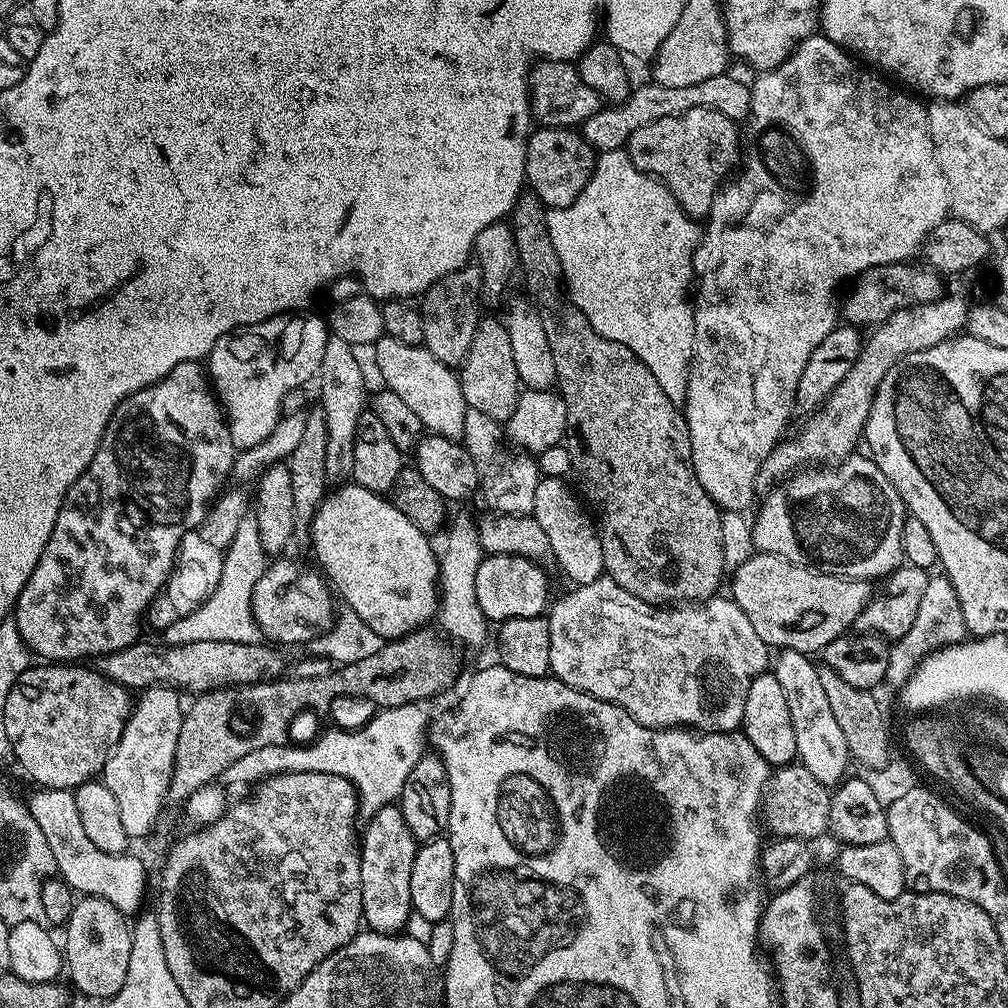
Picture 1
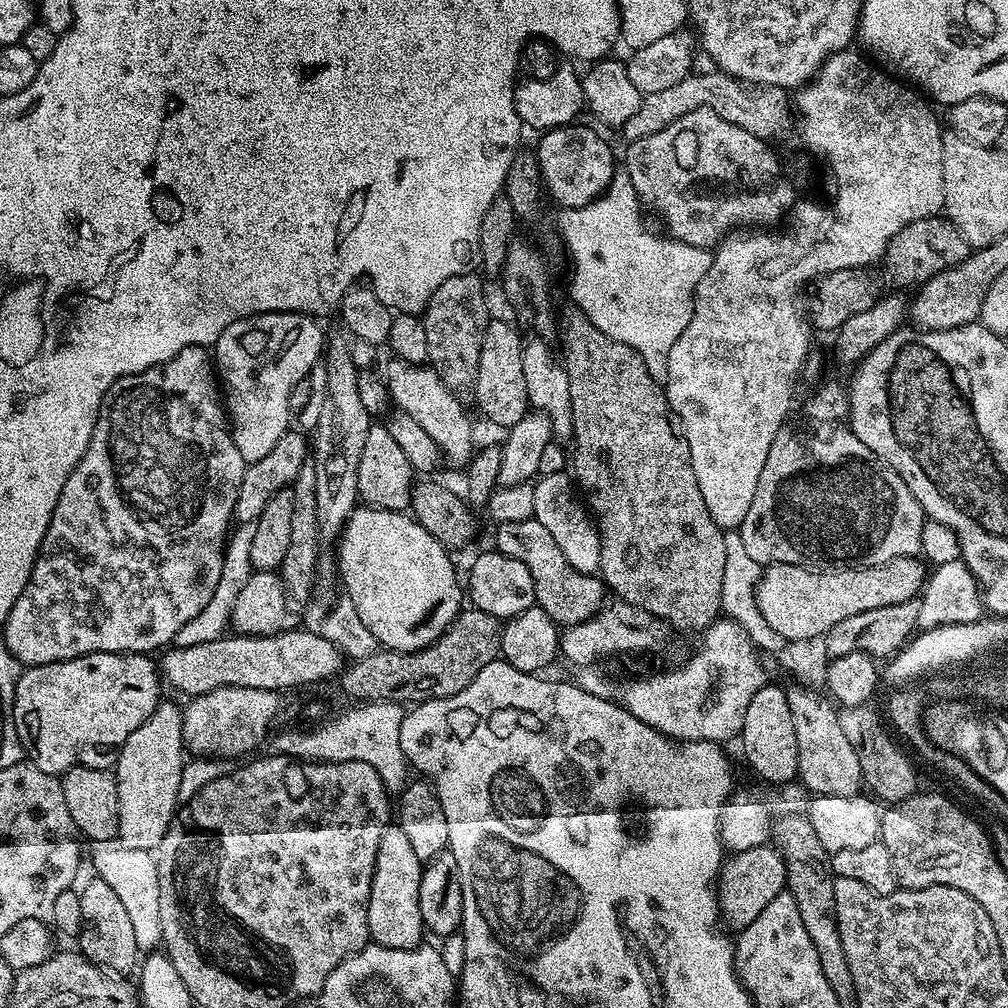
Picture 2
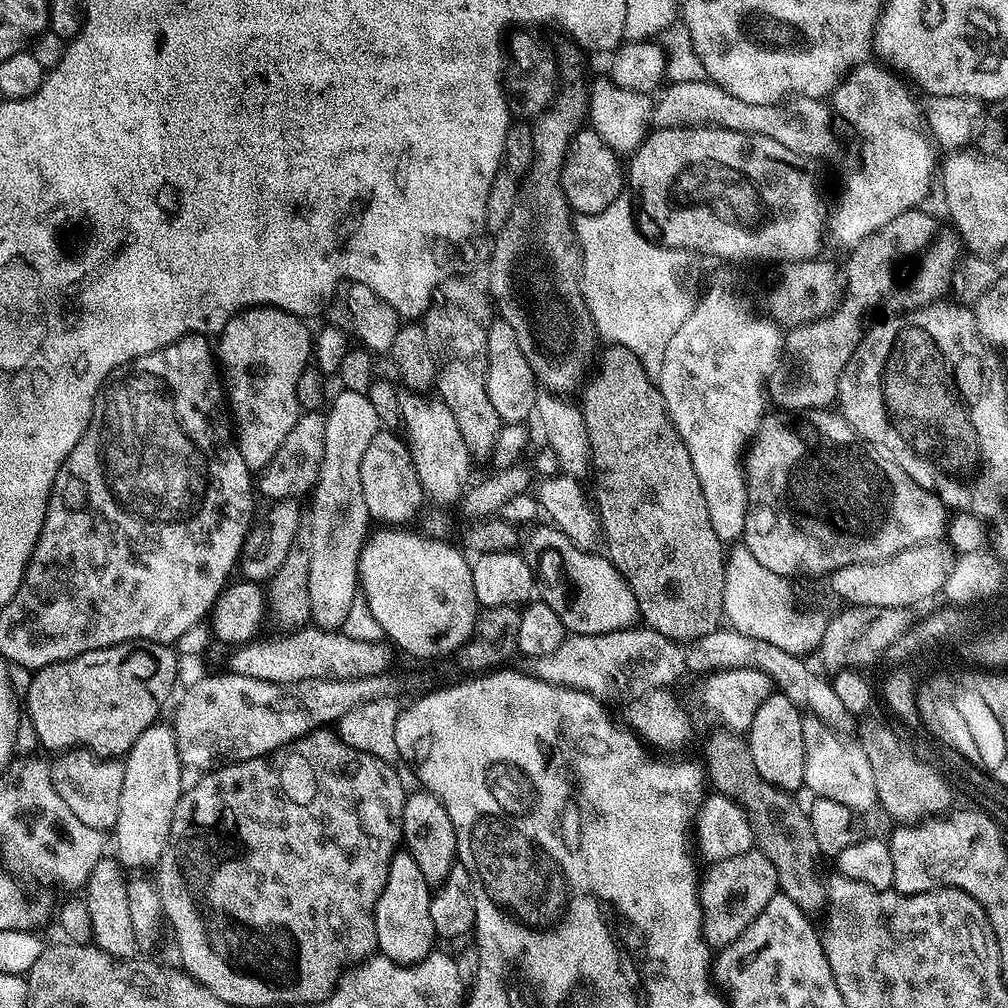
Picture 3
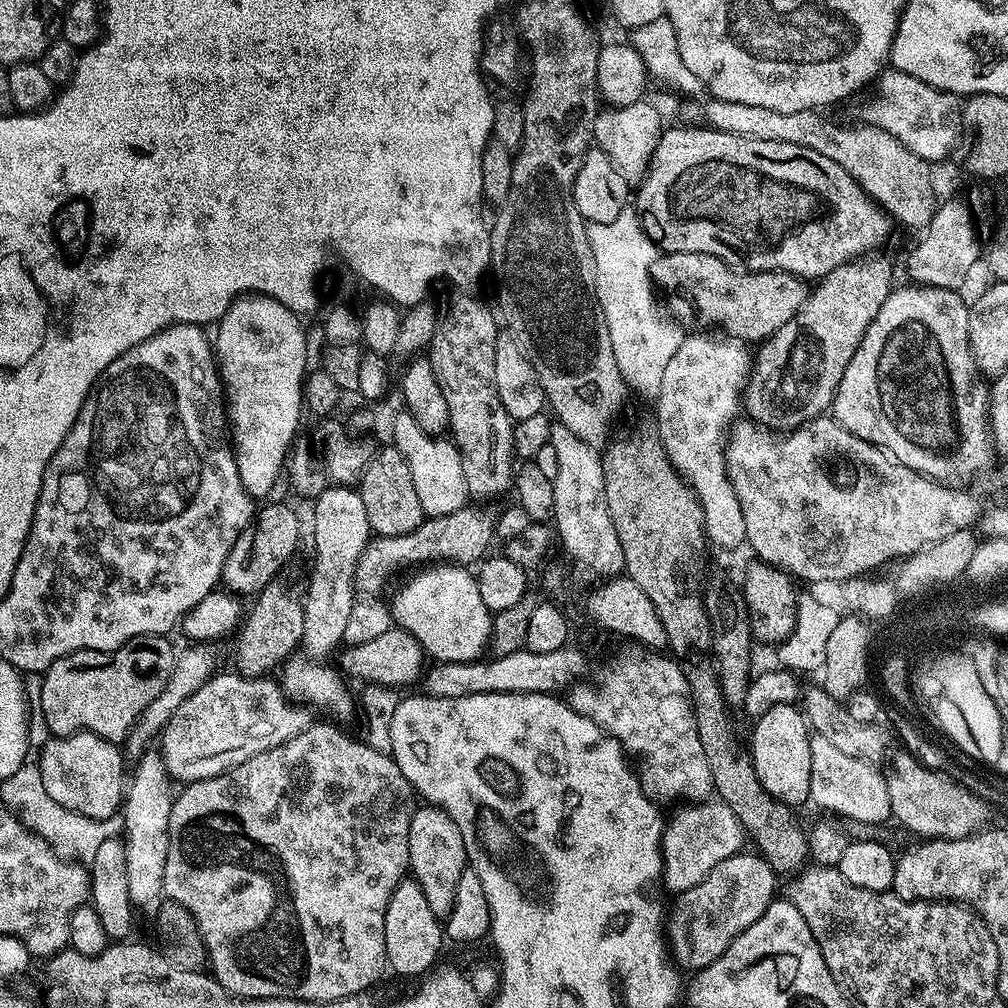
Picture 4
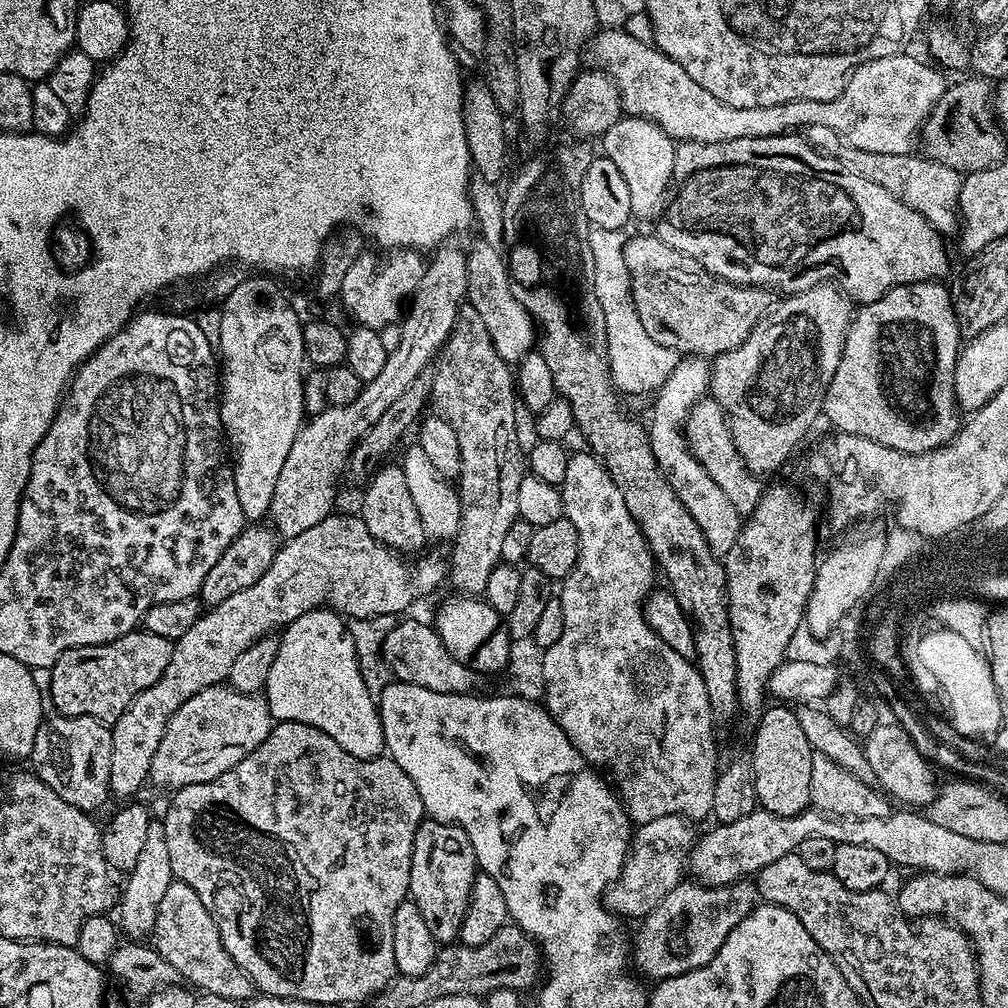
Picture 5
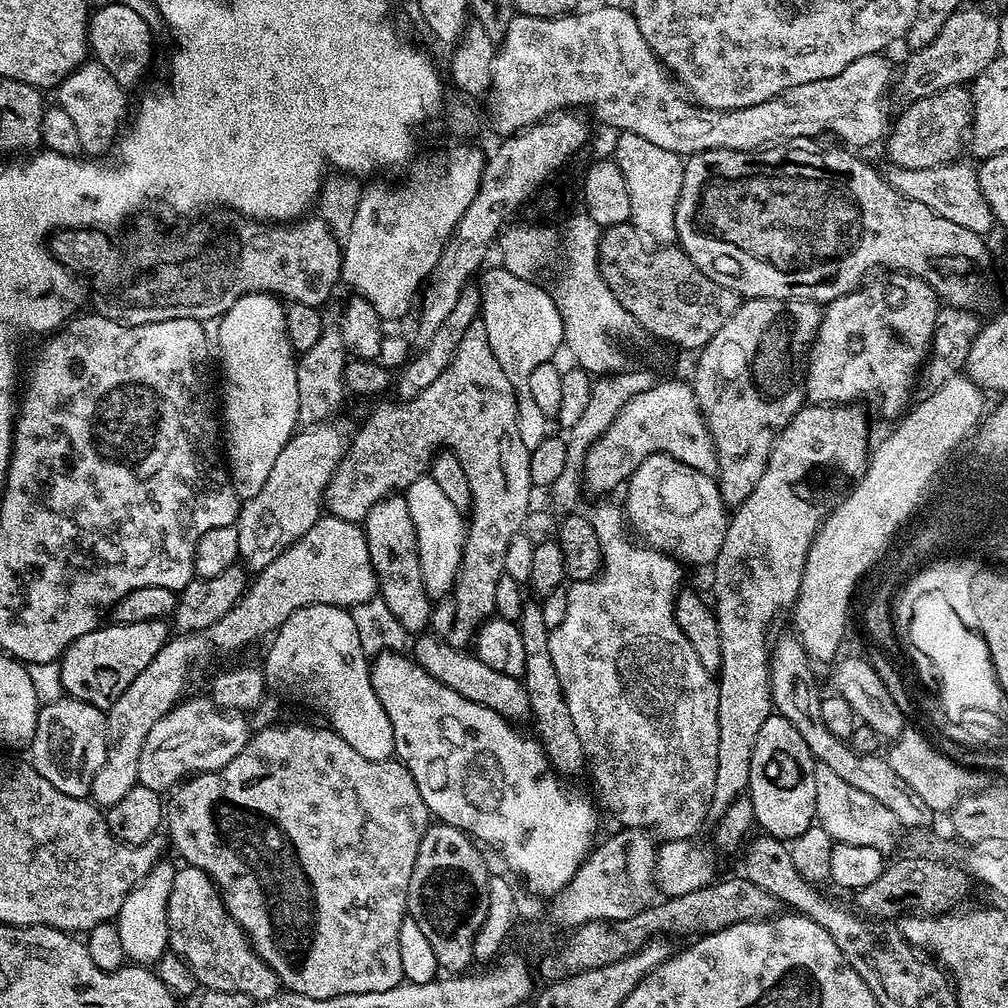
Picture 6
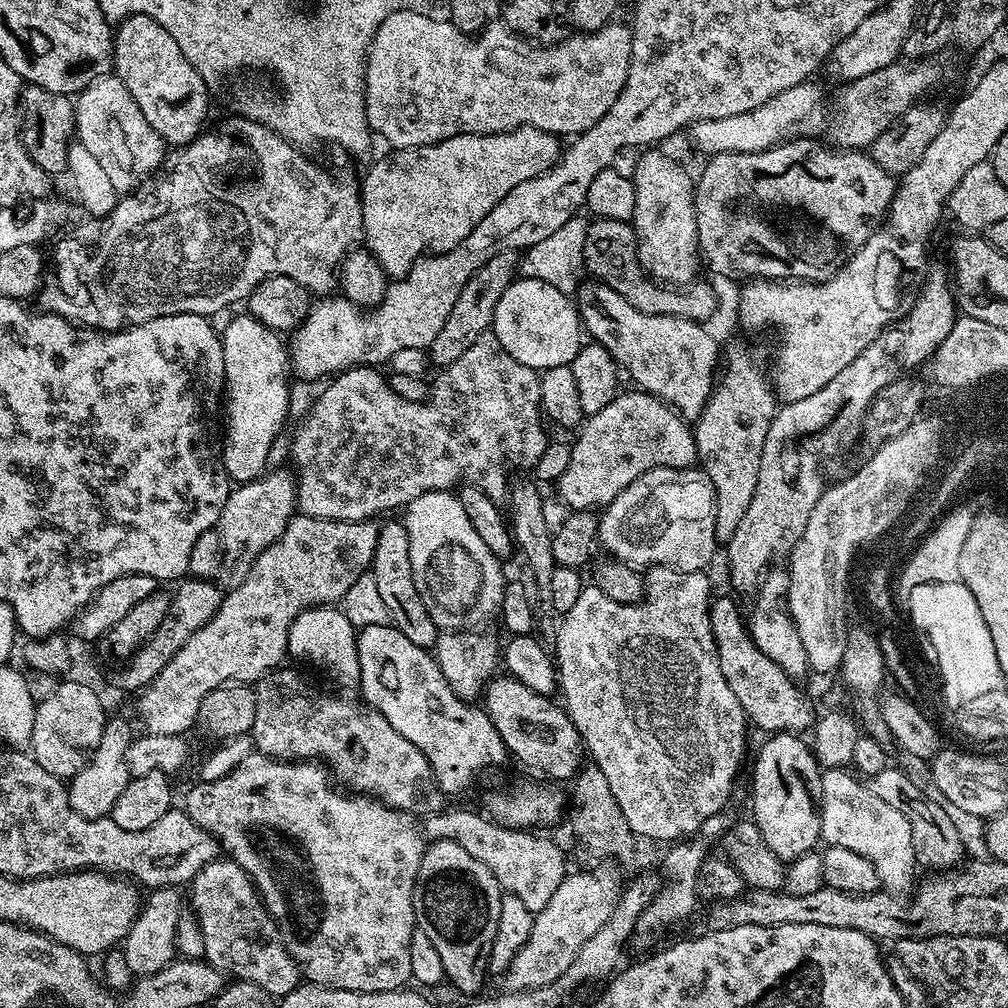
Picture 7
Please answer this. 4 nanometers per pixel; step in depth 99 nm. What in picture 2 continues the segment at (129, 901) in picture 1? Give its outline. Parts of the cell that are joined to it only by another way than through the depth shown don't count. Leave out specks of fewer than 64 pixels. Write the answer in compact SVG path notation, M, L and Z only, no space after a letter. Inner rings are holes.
M100 846L92 856L92 864L100 868L98 879L106 882L118 898L122 898L122 906L126 906L126 914L130 914L130 922L134 925L134 942L140 954L151 954L164 943L162 938L162 902L158 890L158 866L156 857L146 850L130 850L123 846Z

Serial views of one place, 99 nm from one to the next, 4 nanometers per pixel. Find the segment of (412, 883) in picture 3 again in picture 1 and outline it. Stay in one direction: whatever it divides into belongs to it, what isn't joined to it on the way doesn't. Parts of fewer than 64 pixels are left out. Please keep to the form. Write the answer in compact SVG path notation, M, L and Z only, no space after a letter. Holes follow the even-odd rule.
M395 803L379 808L367 820L368 825L365 828L363 825L358 840L363 923L373 932L395 936L407 929L408 920L414 915L410 898L410 869L414 867L418 841L410 834L410 826L406 826L406 818L402 818L402 810Z

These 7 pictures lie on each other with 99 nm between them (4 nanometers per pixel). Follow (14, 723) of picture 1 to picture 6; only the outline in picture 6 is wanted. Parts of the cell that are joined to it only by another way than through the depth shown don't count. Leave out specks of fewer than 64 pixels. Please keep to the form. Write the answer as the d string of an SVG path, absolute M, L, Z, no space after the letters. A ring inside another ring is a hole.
M147 620L137 624L108 622L95 628L90 634L82 634L70 645L59 660L63 695L73 700L81 700L95 708L105 710L112 707L118 698L154 662L162 646L170 639L167 623L164 620Z

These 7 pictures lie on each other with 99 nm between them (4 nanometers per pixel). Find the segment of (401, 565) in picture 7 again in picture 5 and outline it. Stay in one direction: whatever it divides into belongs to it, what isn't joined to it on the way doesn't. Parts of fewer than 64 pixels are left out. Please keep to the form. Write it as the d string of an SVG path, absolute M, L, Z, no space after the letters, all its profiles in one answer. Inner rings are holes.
M396 463L379 468L371 473L372 481L364 488L364 497L360 500L358 514L366 522L366 530L370 530L370 534L374 534L374 538L378 538L386 547L401 554L419 553L425 547L423 544L426 544L426 537L422 518L418 518L414 497L410 495L406 483L403 467Z

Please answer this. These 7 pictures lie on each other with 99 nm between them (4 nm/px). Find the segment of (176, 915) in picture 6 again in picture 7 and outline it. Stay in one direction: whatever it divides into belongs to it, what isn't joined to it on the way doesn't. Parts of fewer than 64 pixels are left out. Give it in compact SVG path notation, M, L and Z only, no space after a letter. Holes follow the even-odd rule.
M227 858L211 860L190 882L192 888L191 908L196 911L196 917L200 920L202 928L202 942L204 943L203 959L217 968L218 971L227 974L237 980L249 980L262 990L266 990L273 998L279 998L290 994L302 983L300 967L296 960L288 953L288 947L280 936L280 927L272 919L264 902L260 898L252 877L246 874L242 866Z

